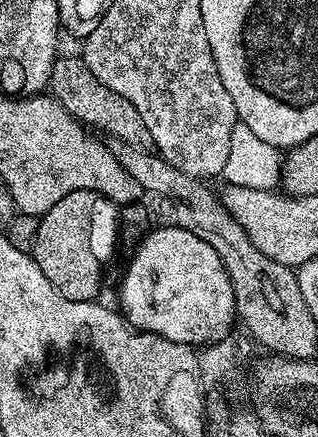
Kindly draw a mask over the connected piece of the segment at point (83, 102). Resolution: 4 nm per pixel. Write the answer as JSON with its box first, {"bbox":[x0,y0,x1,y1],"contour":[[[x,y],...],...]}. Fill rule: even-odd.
{"bbox":[50,56,155,153],"contour":[[[61,56],[52,69],[52,80],[50,82],[51,96],[56,98],[58,104],[66,107],[71,117],[75,117],[81,125],[89,130],[101,129],[109,133],[109,138],[126,143],[130,147],[138,147],[138,151],[147,153],[155,150],[154,135],[150,135],[142,115],[138,115],[138,107],[130,103],[130,99],[122,99],[118,91],[110,91],[94,71],[85,63],[83,56],[76,57]]]}

